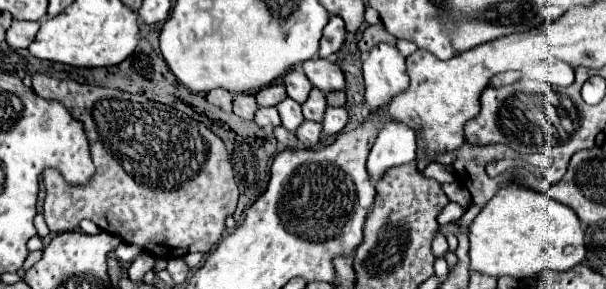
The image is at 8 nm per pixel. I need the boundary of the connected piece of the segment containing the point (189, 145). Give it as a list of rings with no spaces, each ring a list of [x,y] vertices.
[[[34,73],[32,75],[32,89],[44,97],[44,99],[58,99],[62,101],[68,111],[80,119],[84,123],[84,129],[86,129],[86,137],[88,137],[88,143],[90,143],[90,155],[92,155],[92,161],[96,165],[96,175],[92,177],[92,181],[86,185],[86,187],[74,187],[74,185],[68,185],[62,175],[58,171],[52,171],[52,169],[46,169],[42,173],[42,179],[44,179],[44,185],[46,185],[46,201],[44,201],[44,217],[46,217],[46,223],[50,227],[50,231],[54,233],[64,233],[64,231],[72,231],[78,227],[78,223],[82,219],[90,219],[94,221],[102,231],[106,233],[114,233],[114,235],[120,235],[124,239],[124,243],[132,243],[132,245],[140,245],[144,249],[150,251],[150,255],[154,257],[160,257],[160,259],[174,259],[174,257],[184,257],[188,253],[194,253],[194,251],[200,251],[200,253],[210,253],[214,249],[214,245],[218,245],[218,241],[222,239],[224,235],[224,219],[228,215],[234,213],[236,209],[236,203],[238,203],[238,185],[234,181],[234,173],[232,173],[232,165],[230,165],[230,159],[228,159],[228,151],[222,143],[222,139],[218,135],[214,135],[204,123],[192,119],[190,115],[182,113],[182,111],[176,111],[174,107],[168,107],[168,105],[162,105],[162,103],[156,103],[152,99],[148,99],[146,95],[132,95],[132,93],[124,93],[124,91],[118,91],[118,89],[106,89],[106,87],[94,87],[94,85],[88,85],[88,83],[78,83],[78,81],[72,81],[72,79],[52,79],[48,75],[42,75],[42,73]]]

